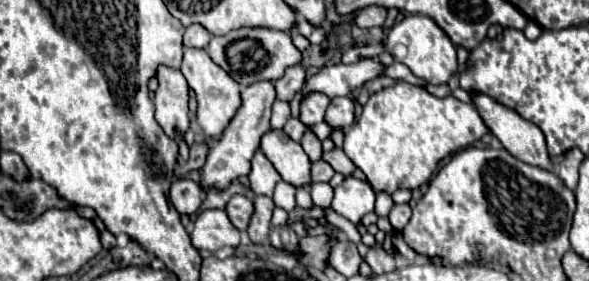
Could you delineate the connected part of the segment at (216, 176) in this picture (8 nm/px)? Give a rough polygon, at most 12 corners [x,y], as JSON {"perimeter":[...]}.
{"perimeter":[[273,81],[241,89],[241,107],[201,169],[203,189],[251,171],[269,129]]}

